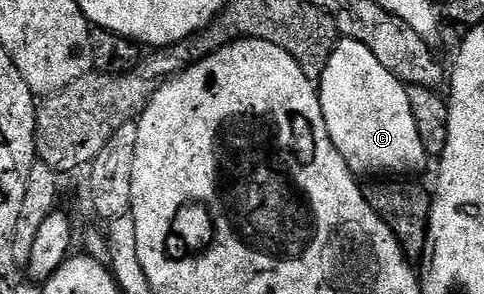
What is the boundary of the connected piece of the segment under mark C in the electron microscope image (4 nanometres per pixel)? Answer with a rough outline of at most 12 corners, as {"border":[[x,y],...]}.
{"border":[[340,39],[318,80],[334,147],[357,175],[430,161],[406,86]]}

